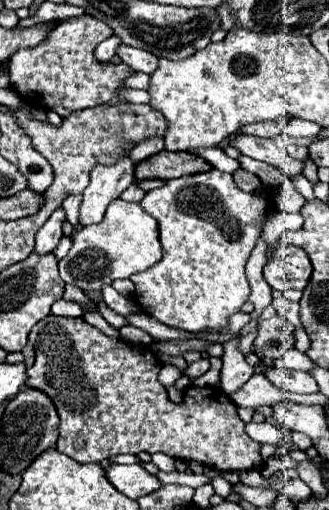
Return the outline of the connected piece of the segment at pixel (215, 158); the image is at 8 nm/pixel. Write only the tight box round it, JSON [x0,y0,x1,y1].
[191,149,239,175]

